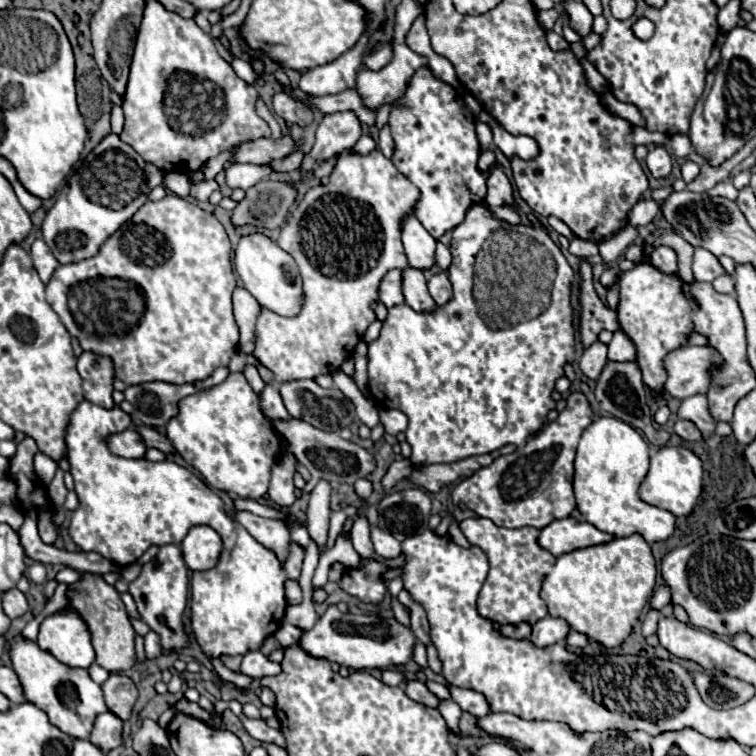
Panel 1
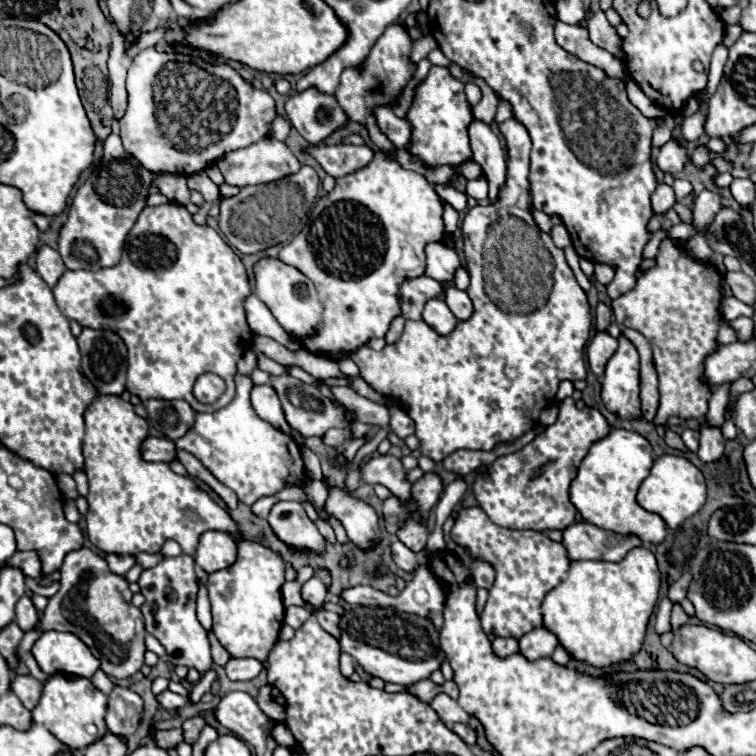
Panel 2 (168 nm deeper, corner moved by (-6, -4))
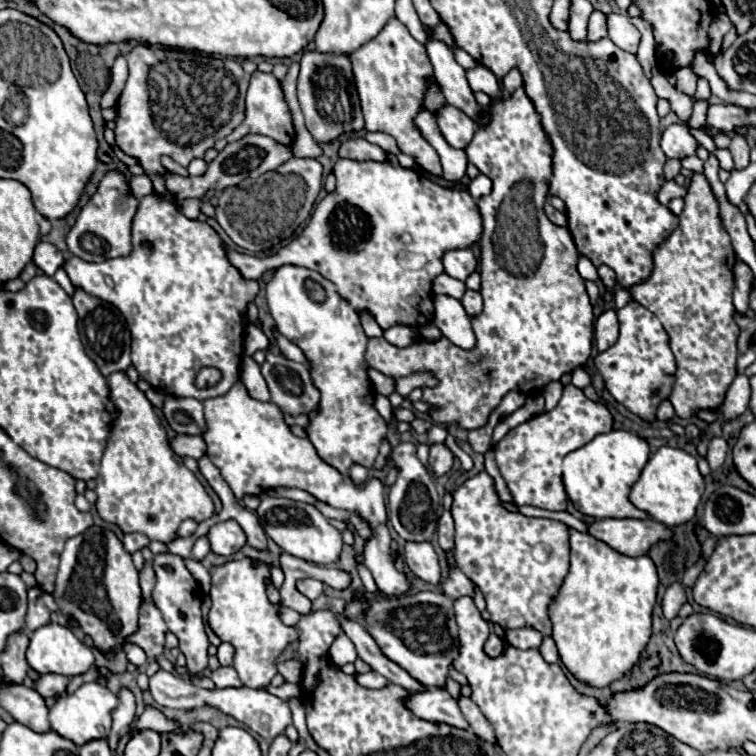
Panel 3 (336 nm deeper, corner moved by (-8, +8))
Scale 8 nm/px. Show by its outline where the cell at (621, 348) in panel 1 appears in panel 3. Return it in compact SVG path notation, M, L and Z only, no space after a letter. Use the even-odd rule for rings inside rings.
M629 302L617 310L621 332L617 342L595 356L595 366L603 376L609 394L629 412L645 422L655 422L655 412L669 398L675 382L675 358L669 348L669 336L659 318L639 302Z

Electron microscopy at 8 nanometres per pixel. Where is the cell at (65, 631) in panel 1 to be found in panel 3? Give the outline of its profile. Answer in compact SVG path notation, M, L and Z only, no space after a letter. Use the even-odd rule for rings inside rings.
M47 624L47 626L37 628L27 648L27 662L37 674L55 672L55 674L65 674L65 676L77 676L77 674L85 674L93 666L93 660L95 658L91 654L91 648L87 648L75 636L75 632L71 632L69 626L61 626L61 624Z

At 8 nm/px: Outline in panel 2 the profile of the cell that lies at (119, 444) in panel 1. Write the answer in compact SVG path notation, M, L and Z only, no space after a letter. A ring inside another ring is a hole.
M147 436L141 444L141 458L147 462L171 462L175 460L175 442Z

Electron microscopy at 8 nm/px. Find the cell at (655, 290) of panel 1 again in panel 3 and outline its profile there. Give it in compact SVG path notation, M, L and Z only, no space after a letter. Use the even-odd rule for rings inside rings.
M691 178L691 184L687 188L685 196L685 208L679 214L679 226L669 236L667 242L663 242L655 250L655 268L647 282L637 284L631 288L631 296L635 302L651 310L667 330L671 338L671 350L677 360L677 372L675 372L675 384L671 392L671 404L675 408L675 414L679 418L691 418L697 410L717 410L721 408L725 394L737 376L735 362L737 362L737 336L739 330L735 330L735 308L733 308L733 266L736 256L729 240L729 234L723 226L721 214L719 214L719 202L705 178Z

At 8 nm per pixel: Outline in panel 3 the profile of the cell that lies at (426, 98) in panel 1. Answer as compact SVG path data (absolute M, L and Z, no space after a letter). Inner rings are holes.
M449 104L441 112L437 112L437 122L441 134L453 148L467 148L477 128L477 124L467 114L457 108L451 108Z

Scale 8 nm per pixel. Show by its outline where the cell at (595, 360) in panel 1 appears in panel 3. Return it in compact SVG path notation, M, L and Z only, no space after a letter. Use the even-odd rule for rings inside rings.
M605 310L595 320L595 342L597 342L599 352L603 352L603 348L609 348L611 344L615 344L617 338L619 338L617 314L615 314L615 310Z

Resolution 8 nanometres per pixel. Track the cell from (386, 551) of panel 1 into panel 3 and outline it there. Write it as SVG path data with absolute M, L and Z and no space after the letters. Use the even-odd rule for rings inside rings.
M407 542L403 550L403 558L409 570L421 580L429 584L441 582L441 568L439 568L439 560L431 542L419 542L419 544Z

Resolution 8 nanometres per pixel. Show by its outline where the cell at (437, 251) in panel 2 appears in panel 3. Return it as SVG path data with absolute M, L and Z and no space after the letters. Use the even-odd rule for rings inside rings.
M451 250L443 256L443 266L449 276L465 282L477 270L477 258L471 250Z

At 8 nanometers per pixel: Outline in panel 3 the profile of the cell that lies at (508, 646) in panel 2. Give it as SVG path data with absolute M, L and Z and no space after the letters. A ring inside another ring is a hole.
M491 632L487 642L485 642L485 646L483 646L483 650L485 650L485 654L489 658L495 658L495 656L499 656L503 652L503 640L495 632Z

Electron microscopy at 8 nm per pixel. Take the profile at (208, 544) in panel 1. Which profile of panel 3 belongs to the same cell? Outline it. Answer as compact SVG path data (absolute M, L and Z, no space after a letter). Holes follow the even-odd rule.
M227 520L227 522L219 522L219 524L211 526L207 536L211 542L211 550L221 556L239 552L247 542L243 528L235 520Z

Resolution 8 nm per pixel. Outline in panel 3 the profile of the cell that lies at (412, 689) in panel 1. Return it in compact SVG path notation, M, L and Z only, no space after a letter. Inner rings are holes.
M461 698L459 700L459 708L465 716L465 720L469 722L471 730L485 742L489 744L497 744L497 736L495 736L495 730L493 726L489 724L489 720L483 716L483 712L479 710L479 706L471 700L471 698Z

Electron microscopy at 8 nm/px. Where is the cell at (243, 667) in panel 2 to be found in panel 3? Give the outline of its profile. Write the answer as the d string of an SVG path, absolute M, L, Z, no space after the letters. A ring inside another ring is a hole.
M221 642L217 646L217 660L219 660L221 666L229 666L231 664L231 660L233 660L233 648L231 648L231 644Z

